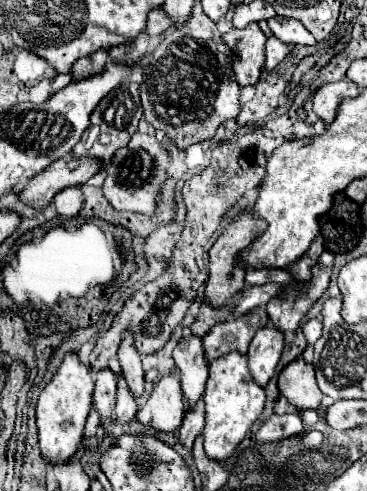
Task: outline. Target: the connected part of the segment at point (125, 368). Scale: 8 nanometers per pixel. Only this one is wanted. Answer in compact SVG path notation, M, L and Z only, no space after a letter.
M126 332L120 352L118 352L118 360L122 366L122 376L128 382L128 390L132 394L134 400L138 400L144 394L144 370L142 370L142 362L140 362L140 354L136 352L134 344L132 344L132 334Z

